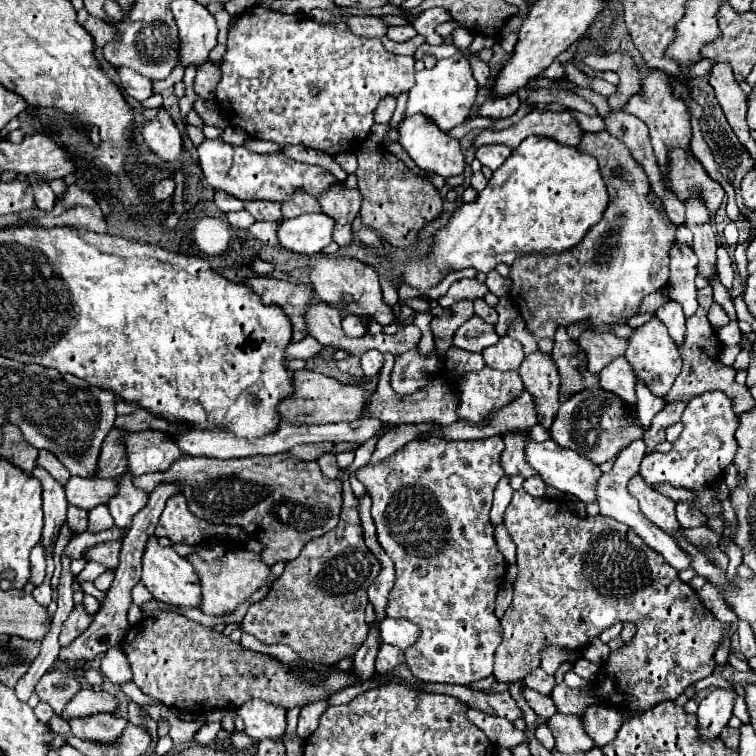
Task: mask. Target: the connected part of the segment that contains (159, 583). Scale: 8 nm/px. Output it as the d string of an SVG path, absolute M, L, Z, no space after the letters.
M148 537L148 541L146 541L146 549L144 549L144 557L142 557L142 583L148 587L148 591L154 595L154 599L160 599L164 603L186 605L186 607L200 605L200 585L196 579L196 571L172 547L170 549L162 547L156 537Z

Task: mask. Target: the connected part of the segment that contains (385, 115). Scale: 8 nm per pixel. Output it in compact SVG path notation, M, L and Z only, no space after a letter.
M386 95L386 97L378 103L378 107L376 107L374 121L376 121L376 123L388 123L390 117L392 117L392 113L394 113L394 109L396 109L396 99L390 97L390 95Z

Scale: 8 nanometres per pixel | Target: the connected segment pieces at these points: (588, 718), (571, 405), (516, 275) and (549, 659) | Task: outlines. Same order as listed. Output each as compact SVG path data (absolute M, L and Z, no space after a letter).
M590 705L582 715L582 727L590 735L590 739L604 747L616 737L616 731L622 725L622 713L610 705Z
M594 387L578 391L560 405L552 425L552 439L560 447L574 449L588 461L600 465L608 459L614 459L620 453L620 449L628 447L634 439L640 439L644 431L646 429L640 423L638 415L618 395Z
M606 131L582 133L578 151L598 159L600 173L610 193L608 209L580 245L560 255L524 255L510 267L510 299L518 305L530 333L554 339L558 325L588 319L596 331L632 317L642 299L668 283L668 247L672 247L674 225L654 209L646 195L648 177L636 165L630 151Z
M548 647L548 651L542 653L542 663L540 663L540 667L542 667L548 675L552 675L552 673L558 669L560 663L564 663L564 661L574 661L576 657L578 657L578 655L574 655L574 653L564 653L564 651L560 651L558 647Z

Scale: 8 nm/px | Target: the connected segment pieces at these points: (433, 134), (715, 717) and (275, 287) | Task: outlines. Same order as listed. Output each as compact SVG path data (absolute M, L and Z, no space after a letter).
M412 115L408 119L402 119L396 131L398 131L398 143L406 149L406 153L414 159L414 163L420 169L430 169L442 177L460 175L464 171L464 155L460 151L458 139L440 131L440 127L436 127L432 119L426 119L424 115Z
M718 687L706 695L698 705L698 727L704 739L714 739L728 725L734 709L734 689Z
M252 275L244 279L244 285L250 287L266 305L278 305L292 323L292 343L306 337L304 331L304 303L312 299L312 289L308 285L292 285L268 275Z

